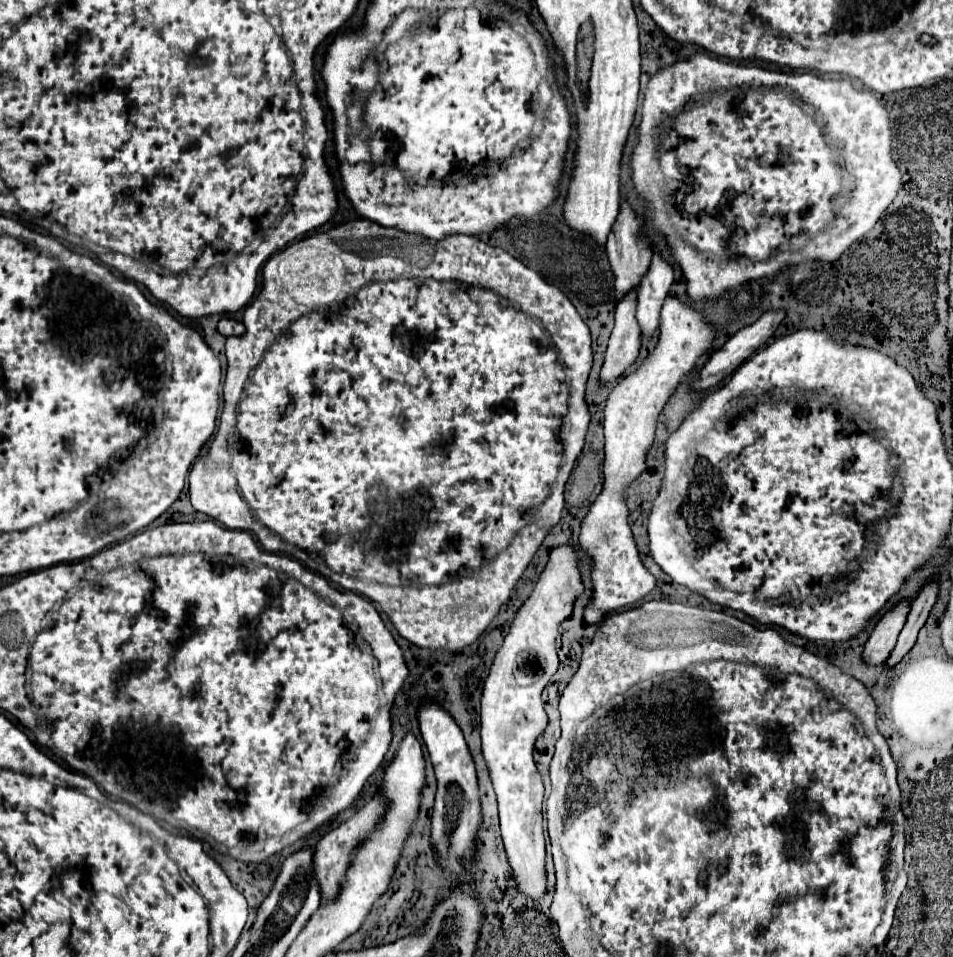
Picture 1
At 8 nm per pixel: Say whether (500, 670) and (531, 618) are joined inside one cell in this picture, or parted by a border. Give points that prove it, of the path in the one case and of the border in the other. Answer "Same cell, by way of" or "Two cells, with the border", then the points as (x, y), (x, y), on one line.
Same cell, by way of (514, 644)

